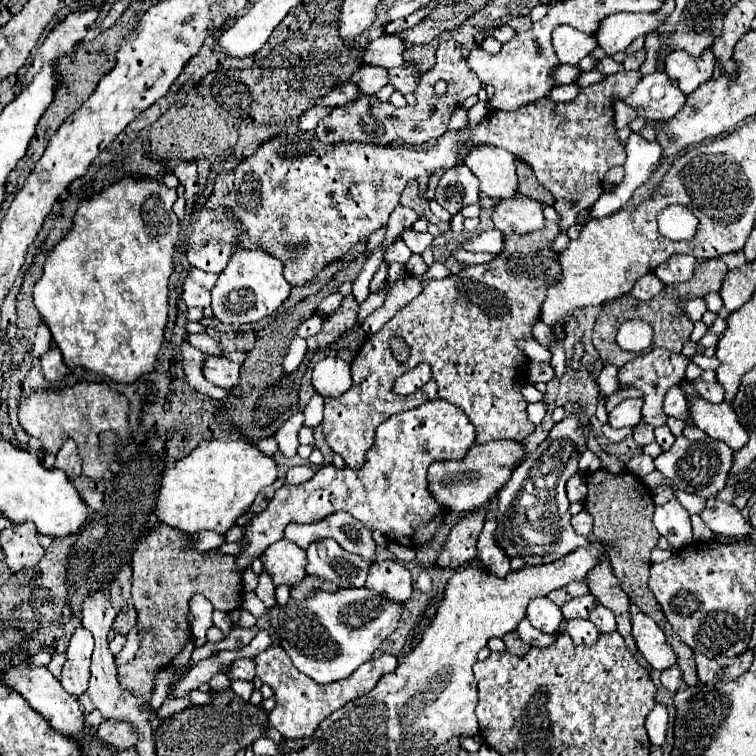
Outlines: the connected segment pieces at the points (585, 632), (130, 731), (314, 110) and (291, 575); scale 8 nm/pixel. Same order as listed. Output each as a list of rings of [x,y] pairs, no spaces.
[[[570,619],[566,625],[566,633],[576,645],[594,645],[594,641],[598,641],[598,637],[602,635],[598,627],[594,627],[594,623],[586,619]]]
[[[102,721],[98,727],[98,737],[100,741],[116,751],[124,751],[134,747],[138,737],[134,735],[134,727],[130,723],[114,723],[114,721]]]
[[[310,107],[308,111],[302,113],[302,117],[298,119],[298,129],[302,131],[314,131],[314,125],[324,119],[330,113],[330,107]]]
[[[280,539],[272,543],[262,555],[264,571],[272,577],[274,585],[296,585],[306,575],[306,551],[290,543],[288,539]]]

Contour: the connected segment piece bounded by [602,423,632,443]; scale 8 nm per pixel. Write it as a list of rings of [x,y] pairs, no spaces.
[[[608,423],[602,427],[602,431],[604,431],[604,435],[608,437],[608,441],[612,441],[612,443],[618,443],[618,441],[622,441],[626,435],[632,433],[630,427],[626,427],[626,429],[612,429]]]

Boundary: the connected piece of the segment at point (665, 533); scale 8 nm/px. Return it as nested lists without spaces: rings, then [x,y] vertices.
[[[676,499],[656,507],[654,527],[662,537],[668,539],[670,551],[684,549],[694,541],[692,527],[690,527],[690,513]]]

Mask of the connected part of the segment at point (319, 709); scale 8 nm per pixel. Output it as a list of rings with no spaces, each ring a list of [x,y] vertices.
[[[272,645],[272,647],[264,649],[260,655],[254,657],[254,663],[256,663],[256,675],[262,679],[262,683],[270,685],[272,691],[274,691],[276,705],[274,705],[272,713],[268,715],[270,717],[270,723],[284,737],[288,737],[288,739],[310,737],[318,729],[318,725],[322,723],[322,719],[326,719],[326,715],[330,715],[336,709],[344,707],[348,701],[352,701],[356,697],[362,697],[364,693],[372,691],[376,687],[376,683],[386,673],[392,673],[396,669],[396,657],[390,655],[390,653],[382,653],[380,657],[370,659],[368,663],[360,665],[350,677],[340,679],[340,681],[334,681],[334,683],[320,685],[314,679],[310,679],[308,675],[300,673],[292,665],[292,661],[286,655],[286,651],[282,647],[278,647],[278,645]]]

